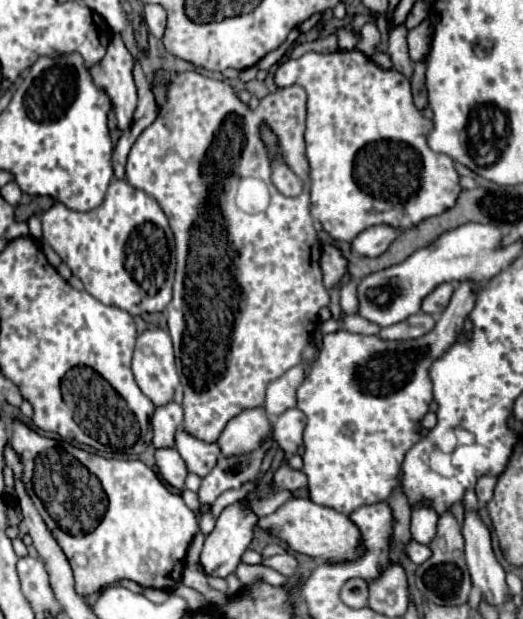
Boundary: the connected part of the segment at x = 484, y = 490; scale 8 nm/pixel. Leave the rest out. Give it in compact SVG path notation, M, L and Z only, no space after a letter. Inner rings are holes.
M482 476L482 478L478 480L478 484L476 484L474 490L476 490L476 496L478 496L480 506L484 506L484 504L492 498L494 486L496 486L496 478L494 478L494 476Z

